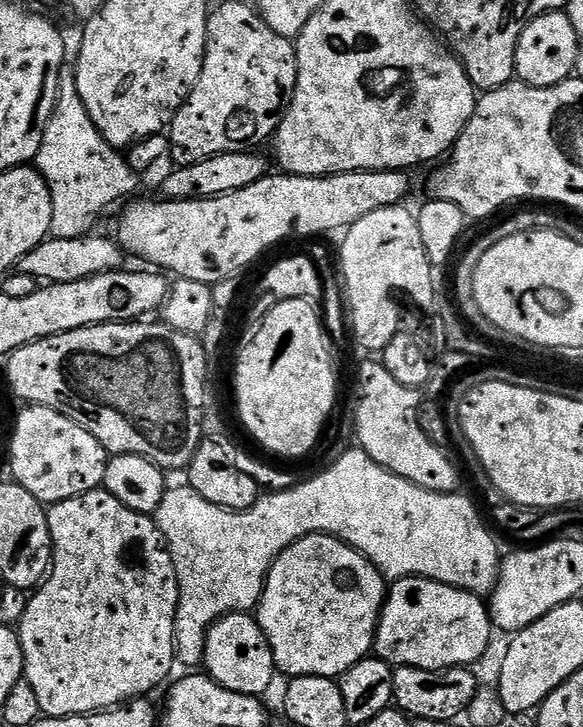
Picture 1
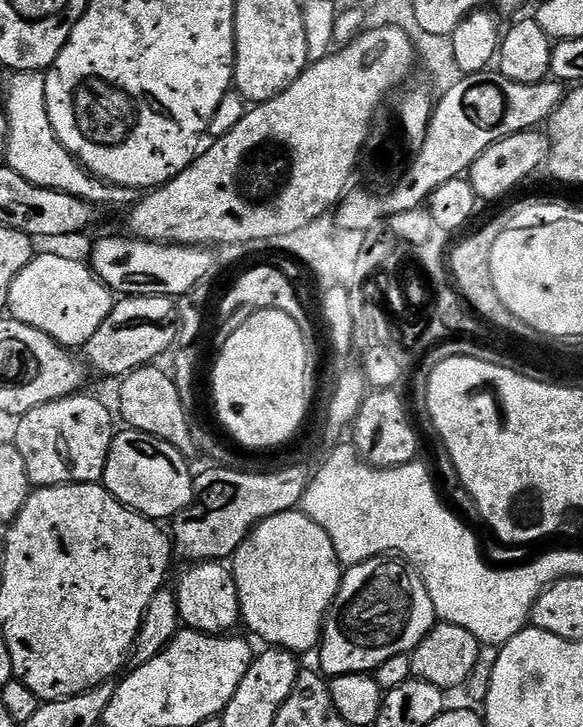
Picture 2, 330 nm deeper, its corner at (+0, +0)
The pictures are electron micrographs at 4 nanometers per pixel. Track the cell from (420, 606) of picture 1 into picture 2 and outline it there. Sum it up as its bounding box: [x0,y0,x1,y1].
[318,559,438,677]

